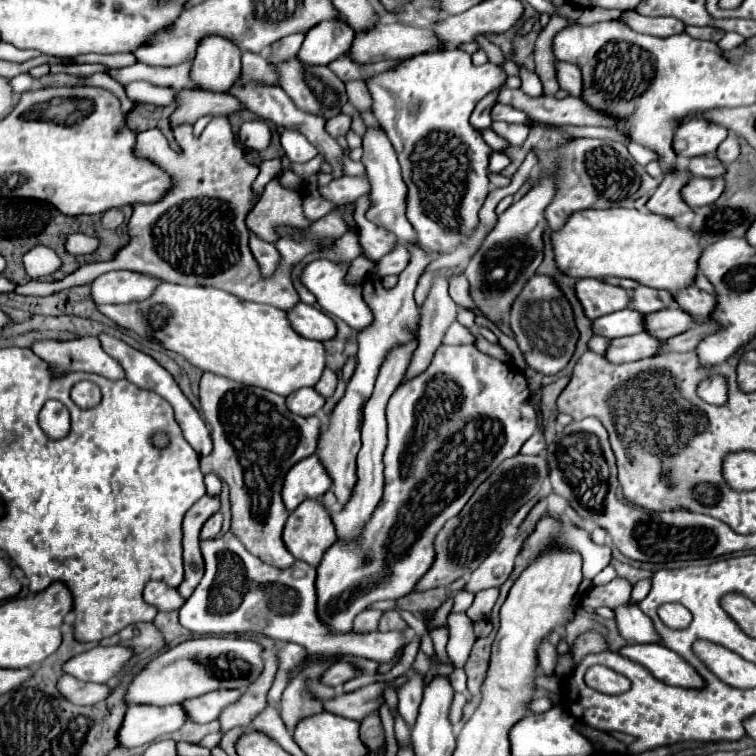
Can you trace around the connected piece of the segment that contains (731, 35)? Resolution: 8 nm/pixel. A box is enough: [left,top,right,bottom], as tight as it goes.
[718,32,744,50]

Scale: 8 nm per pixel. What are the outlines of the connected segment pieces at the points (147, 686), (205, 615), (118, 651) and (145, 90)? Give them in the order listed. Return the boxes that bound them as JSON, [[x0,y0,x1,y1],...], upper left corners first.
[[126,636,262,706],[180,530,406,664],[64,646,132,684],[126,82,176,106]]

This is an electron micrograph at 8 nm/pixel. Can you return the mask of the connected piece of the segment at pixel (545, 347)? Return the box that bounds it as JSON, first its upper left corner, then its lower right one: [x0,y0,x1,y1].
[510,274,578,376]

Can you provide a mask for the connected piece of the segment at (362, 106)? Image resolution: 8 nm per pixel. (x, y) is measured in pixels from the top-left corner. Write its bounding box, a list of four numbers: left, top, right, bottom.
[346,80,370,110]

